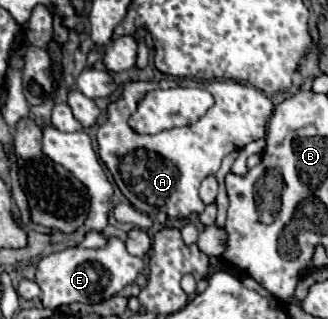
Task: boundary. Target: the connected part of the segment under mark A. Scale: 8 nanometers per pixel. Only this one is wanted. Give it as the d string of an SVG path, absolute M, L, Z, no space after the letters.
M168 78L167 81L158 82L157 87L152 82L126 84L122 96L108 106L108 120L98 128L96 140L102 162L112 172L118 188L136 210L148 216L166 212L172 220L186 220L192 214L202 214L204 202L198 196L200 182L218 172L222 158L232 150L244 148L248 142L266 136L266 122L272 116L274 104L268 96L264 96L262 90L250 84L240 84L234 80L198 82L198 86L210 90L216 100L204 118L192 126L164 130L154 136L136 134L128 126L128 118L144 95L157 88L174 86L174 80Z

